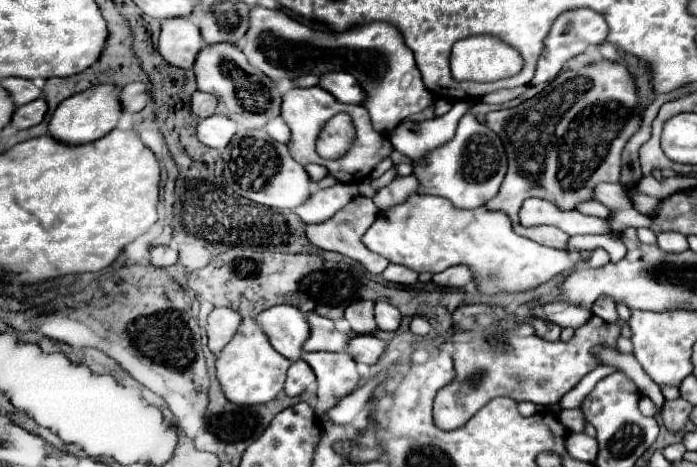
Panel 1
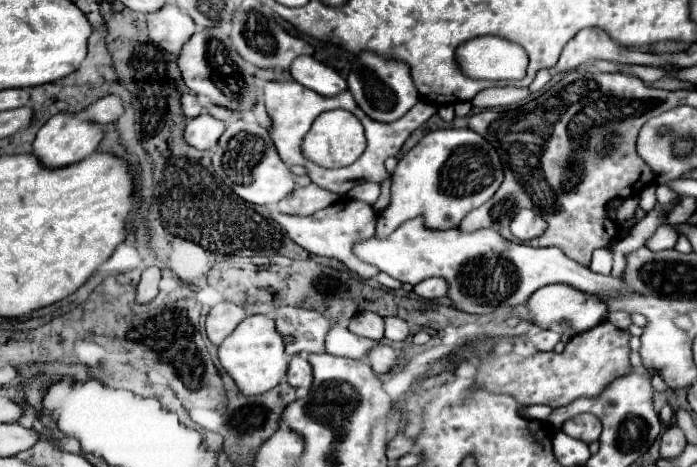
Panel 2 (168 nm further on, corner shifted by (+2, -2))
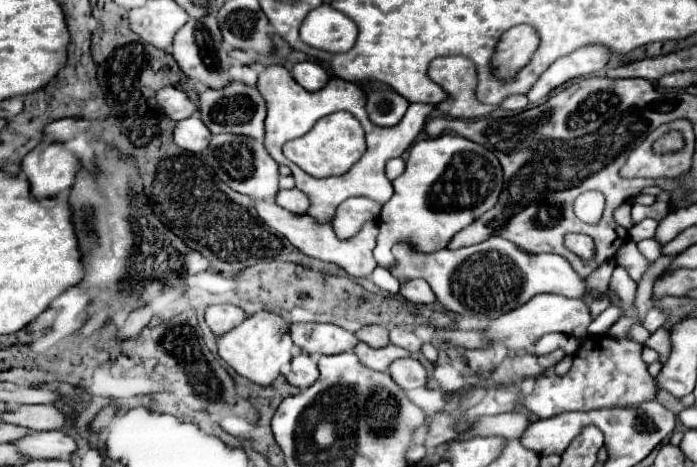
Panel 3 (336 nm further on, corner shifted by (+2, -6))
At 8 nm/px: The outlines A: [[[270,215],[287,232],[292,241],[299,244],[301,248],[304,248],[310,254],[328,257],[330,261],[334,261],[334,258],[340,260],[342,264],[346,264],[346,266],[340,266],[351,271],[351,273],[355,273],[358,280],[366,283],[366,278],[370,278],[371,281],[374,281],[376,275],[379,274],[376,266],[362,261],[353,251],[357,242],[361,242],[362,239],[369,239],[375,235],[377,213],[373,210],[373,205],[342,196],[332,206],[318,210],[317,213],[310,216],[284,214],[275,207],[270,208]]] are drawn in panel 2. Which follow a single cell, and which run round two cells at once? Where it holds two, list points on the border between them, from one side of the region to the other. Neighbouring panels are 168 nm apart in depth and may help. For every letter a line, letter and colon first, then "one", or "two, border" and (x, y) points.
A: one

